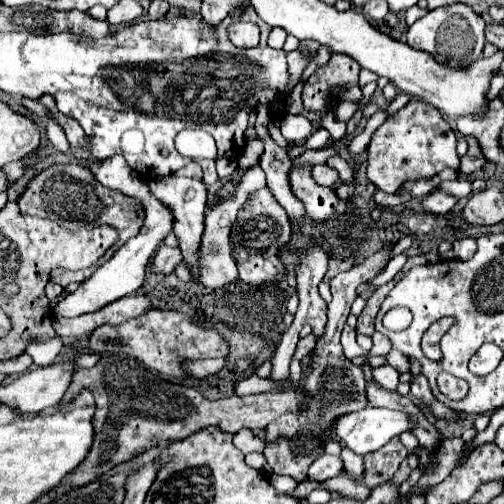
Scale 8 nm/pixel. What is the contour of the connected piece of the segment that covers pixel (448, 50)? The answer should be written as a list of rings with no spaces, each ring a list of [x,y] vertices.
[[[455,2],[441,6],[429,10],[407,28],[407,44],[415,50],[431,52],[439,62],[447,62],[451,66],[467,66],[473,60],[481,58],[481,50],[485,46],[485,20],[471,8],[467,8],[467,4]]]

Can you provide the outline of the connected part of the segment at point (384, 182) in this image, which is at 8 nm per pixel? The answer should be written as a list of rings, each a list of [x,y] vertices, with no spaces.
[[[411,98],[395,116],[387,118],[371,136],[367,146],[367,178],[385,192],[395,192],[407,180],[433,178],[443,168],[459,166],[457,140],[451,126],[435,108]]]

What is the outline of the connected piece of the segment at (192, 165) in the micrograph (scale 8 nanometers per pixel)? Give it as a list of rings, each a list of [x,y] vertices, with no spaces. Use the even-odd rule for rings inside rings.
[[[189,162],[187,166],[183,166],[181,170],[177,170],[175,172],[175,176],[189,176],[189,178],[201,178],[203,176],[203,172],[201,172],[201,166],[197,164],[197,162]]]

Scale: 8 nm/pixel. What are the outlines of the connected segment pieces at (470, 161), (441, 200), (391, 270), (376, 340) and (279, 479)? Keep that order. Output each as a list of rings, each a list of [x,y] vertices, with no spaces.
[[[467,138],[467,142],[469,142],[469,152],[461,158],[461,166],[459,166],[459,170],[465,172],[465,174],[471,174],[471,172],[483,168],[485,158],[483,158],[483,154],[479,152],[479,146],[475,144],[475,140]]]
[[[441,190],[429,192],[425,198],[421,198],[421,208],[433,214],[447,214],[455,206],[457,198],[451,194],[445,194]]]
[[[399,254],[393,257],[387,268],[379,276],[376,276],[373,280],[369,280],[368,283],[374,286],[381,286],[391,281],[394,276],[401,271],[408,257],[405,254]]]
[[[375,332],[373,334],[373,348],[371,348],[371,356],[383,356],[383,354],[387,354],[391,350],[391,342],[383,336],[383,334],[379,334],[379,332]]]
[[[273,474],[269,480],[271,480],[271,484],[275,484],[275,488],[277,488],[279,492],[287,492],[287,494],[293,492],[293,488],[295,488],[295,484],[297,484],[293,478],[288,476],[277,476],[277,474]]]

